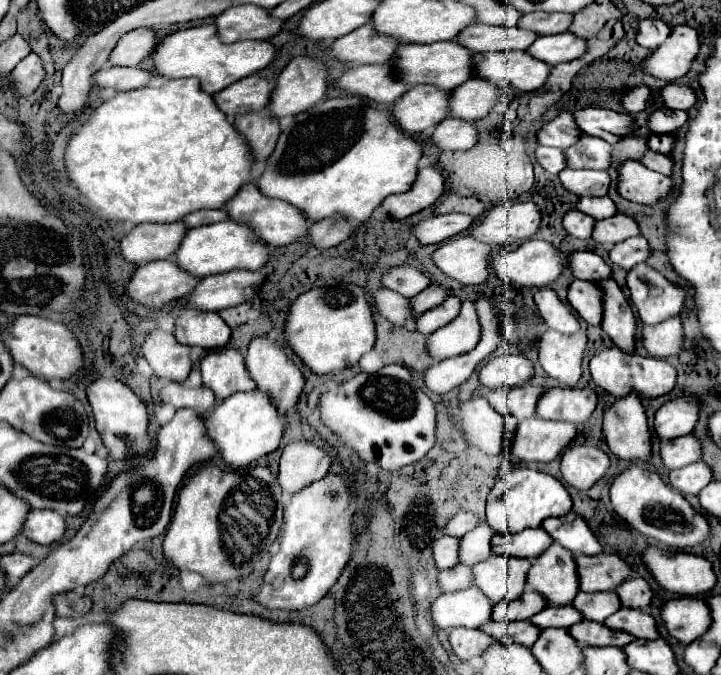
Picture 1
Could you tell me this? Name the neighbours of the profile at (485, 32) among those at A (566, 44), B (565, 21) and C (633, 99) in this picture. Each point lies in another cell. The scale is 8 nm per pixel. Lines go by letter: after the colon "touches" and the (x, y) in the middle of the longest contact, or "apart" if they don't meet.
A: touches (532, 43)
B: touches (528, 29)
C: apart

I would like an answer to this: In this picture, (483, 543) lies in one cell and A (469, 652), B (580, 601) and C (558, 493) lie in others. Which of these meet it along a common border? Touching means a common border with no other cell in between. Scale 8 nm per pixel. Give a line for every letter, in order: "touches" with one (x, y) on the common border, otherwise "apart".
A: apart
B: apart
C: touches (490, 526)

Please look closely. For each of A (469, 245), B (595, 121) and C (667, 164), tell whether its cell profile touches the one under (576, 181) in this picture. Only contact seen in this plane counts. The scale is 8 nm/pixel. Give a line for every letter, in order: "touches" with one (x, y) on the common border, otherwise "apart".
A: apart
B: apart
C: apart

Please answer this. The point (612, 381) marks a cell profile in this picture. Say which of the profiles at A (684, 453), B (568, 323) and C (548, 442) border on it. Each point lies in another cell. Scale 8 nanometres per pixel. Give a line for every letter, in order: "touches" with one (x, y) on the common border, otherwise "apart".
A: apart
B: apart
C: apart

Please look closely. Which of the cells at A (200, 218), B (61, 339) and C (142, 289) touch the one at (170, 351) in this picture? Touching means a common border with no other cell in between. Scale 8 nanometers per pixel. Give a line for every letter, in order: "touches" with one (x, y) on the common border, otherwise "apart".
A: apart
B: apart
C: apart

